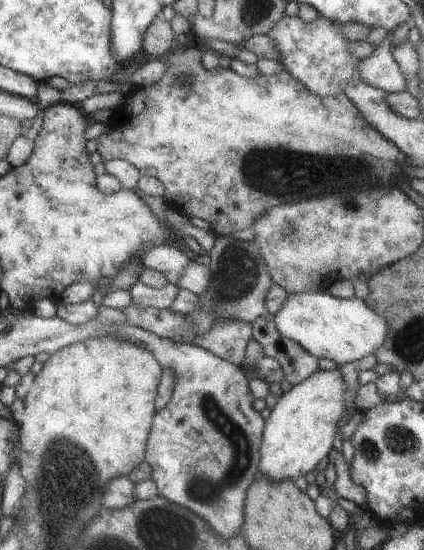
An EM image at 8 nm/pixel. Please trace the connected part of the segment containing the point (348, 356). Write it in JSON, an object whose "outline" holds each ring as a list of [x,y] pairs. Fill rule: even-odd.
{"outline":[[[305,291],[302,293],[289,293],[285,302],[279,307],[277,312],[272,314],[272,323],[276,328],[279,336],[288,338],[299,344],[309,354],[315,358],[327,358],[333,360],[337,366],[346,362],[357,364],[360,358],[372,354],[383,344],[387,333],[386,321],[381,316],[373,314],[365,306],[363,299],[350,298],[338,299],[325,291]]]}

